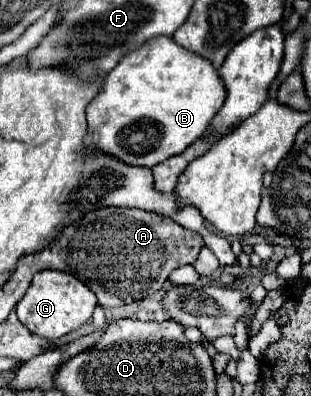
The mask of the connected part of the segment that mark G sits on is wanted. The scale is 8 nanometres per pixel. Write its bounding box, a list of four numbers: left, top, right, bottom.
[16,270,96,342]

